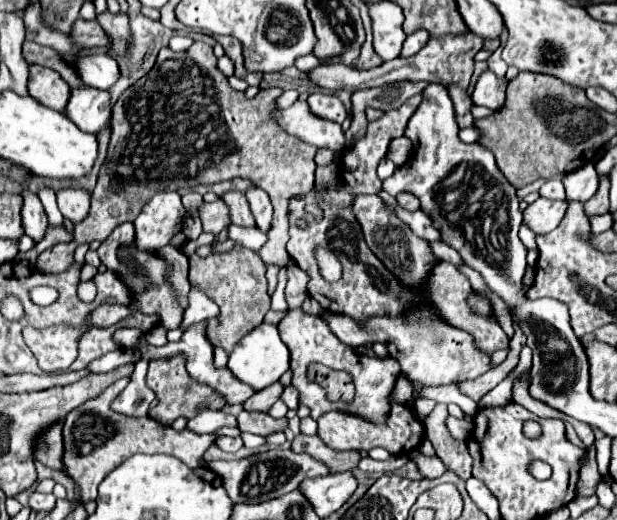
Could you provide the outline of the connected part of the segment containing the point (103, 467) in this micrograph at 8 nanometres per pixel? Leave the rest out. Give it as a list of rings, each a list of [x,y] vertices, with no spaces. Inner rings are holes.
[[[128,377],[118,379],[116,383],[112,383],[106,391],[102,391],[102,395],[98,395],[92,401],[82,403],[82,407],[76,407],[74,411],[70,411],[66,415],[66,423],[64,423],[64,465],[68,469],[68,473],[72,475],[72,479],[80,485],[80,495],[82,495],[82,503],[96,499],[96,491],[100,481],[112,471],[116,469],[120,463],[124,463],[128,457],[136,455],[136,453],[164,453],[164,455],[172,455],[178,457],[180,461],[184,461],[188,467],[198,469],[204,467],[204,453],[206,449],[218,439],[220,436],[237,437],[240,436],[240,430],[233,427],[222,427],[214,433],[208,435],[198,435],[190,429],[182,429],[176,431],[170,425],[162,425],[150,417],[140,417],[140,429],[138,427],[138,419],[134,417],[122,417],[116,411],[110,409],[110,403],[126,389],[126,385],[130,383]],[[84,413],[94,413],[98,417],[84,417]]]

